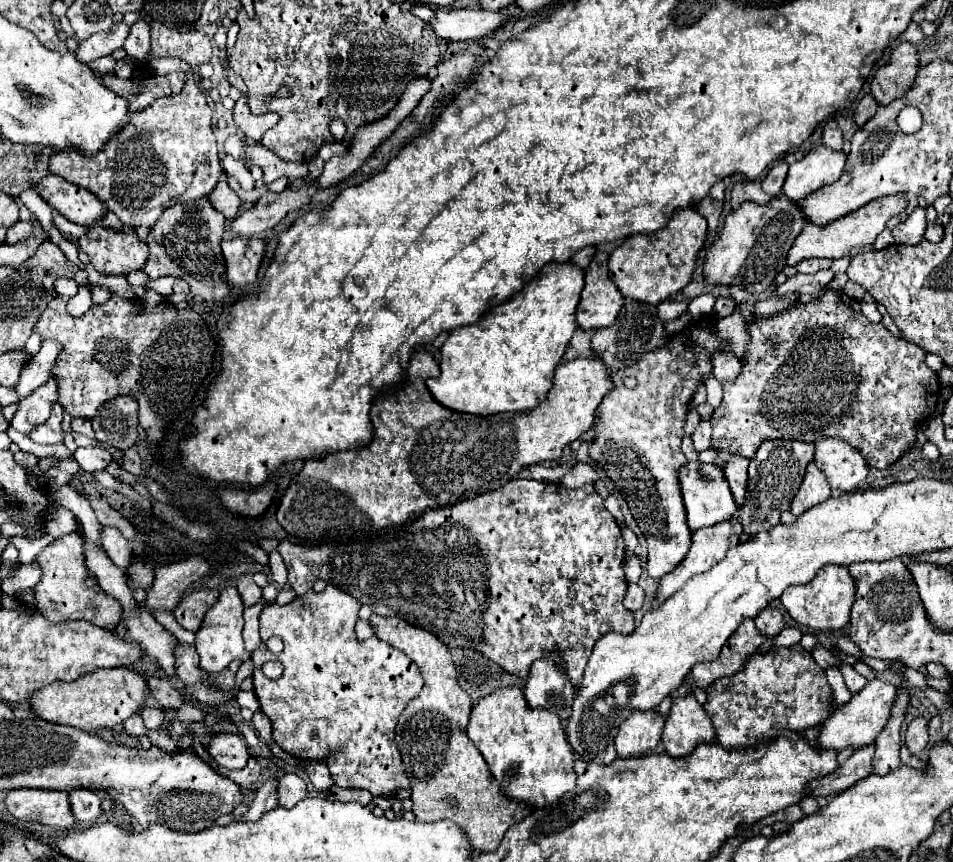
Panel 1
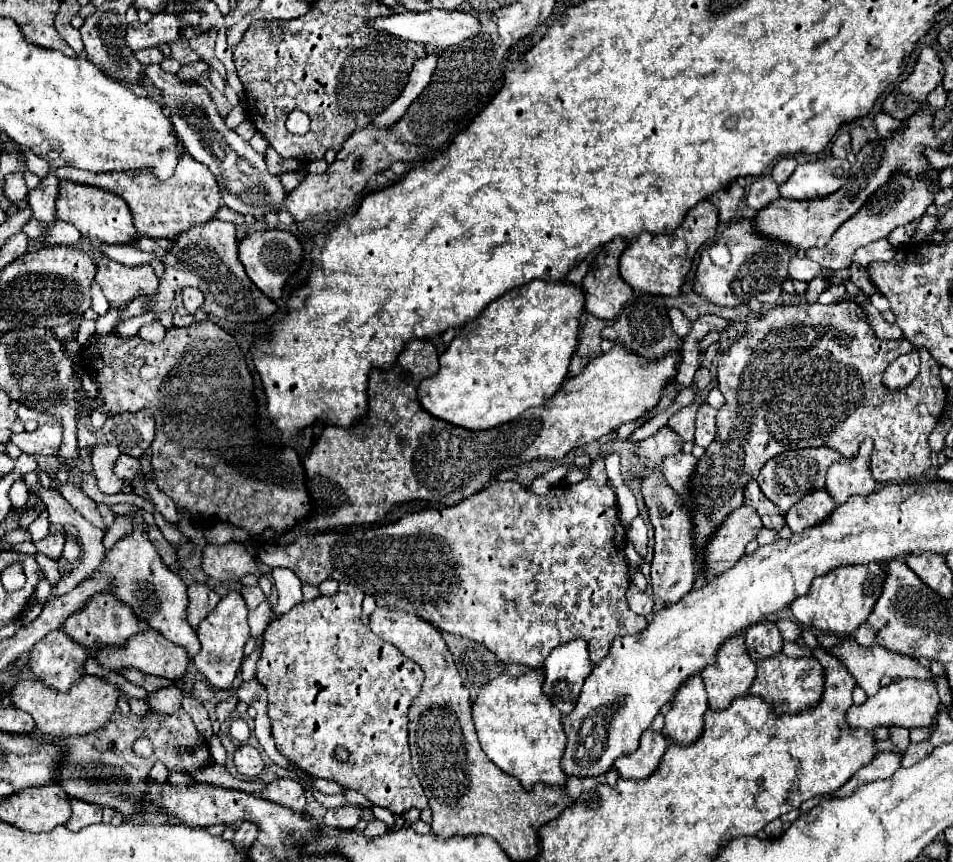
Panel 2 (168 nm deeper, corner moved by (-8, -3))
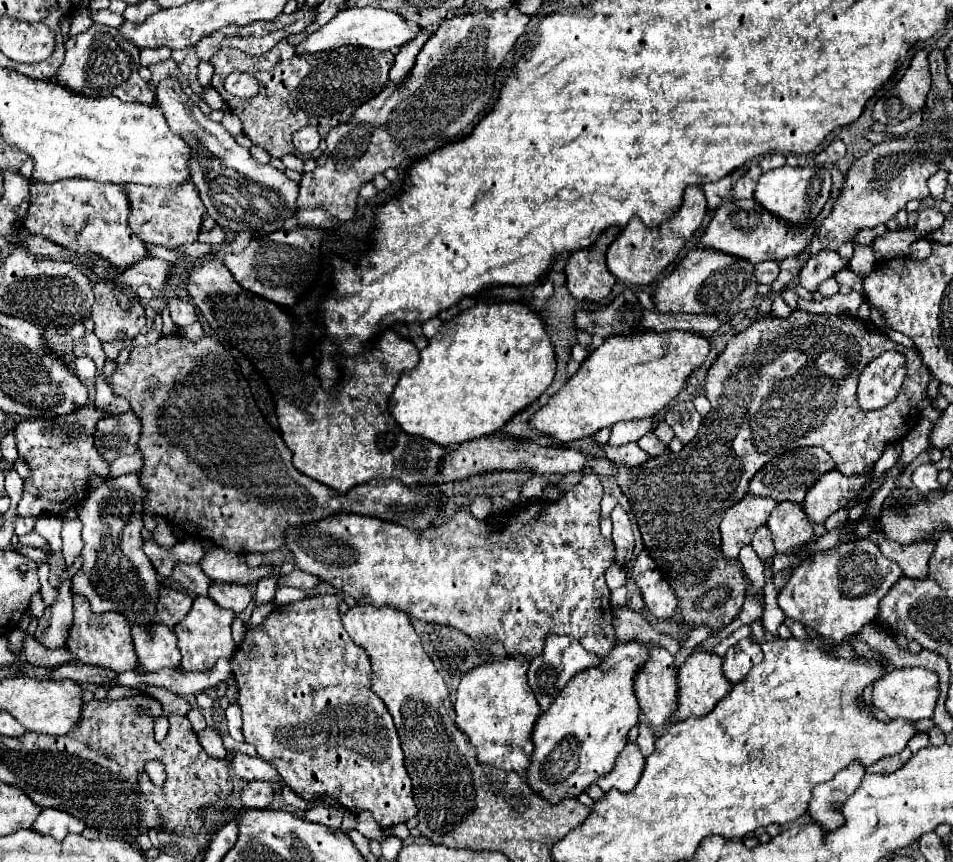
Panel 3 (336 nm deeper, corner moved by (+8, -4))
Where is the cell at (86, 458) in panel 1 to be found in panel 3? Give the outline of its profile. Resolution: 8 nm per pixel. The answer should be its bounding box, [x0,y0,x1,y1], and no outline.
[110,452,142,478]

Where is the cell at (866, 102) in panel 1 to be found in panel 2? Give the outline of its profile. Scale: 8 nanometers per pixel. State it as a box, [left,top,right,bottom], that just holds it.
[874,113,904,139]

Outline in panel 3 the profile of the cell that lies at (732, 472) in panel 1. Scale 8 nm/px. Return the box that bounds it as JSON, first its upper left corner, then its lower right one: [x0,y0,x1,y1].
[752,524,774,562]

